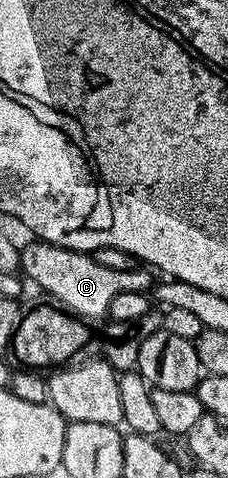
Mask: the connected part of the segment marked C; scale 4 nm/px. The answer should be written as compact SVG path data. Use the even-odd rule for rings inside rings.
M33 244L21 250L20 269L25 280L29 284L31 281L32 284L39 285L50 296L47 298L53 299L61 308L73 313L76 317L105 318L110 312L110 304L112 299L116 299L116 295L124 295L124 291L149 294L156 284L156 277L153 277L155 274L146 267L133 269L100 267L100 263L96 263L89 252L61 249L59 245Z

